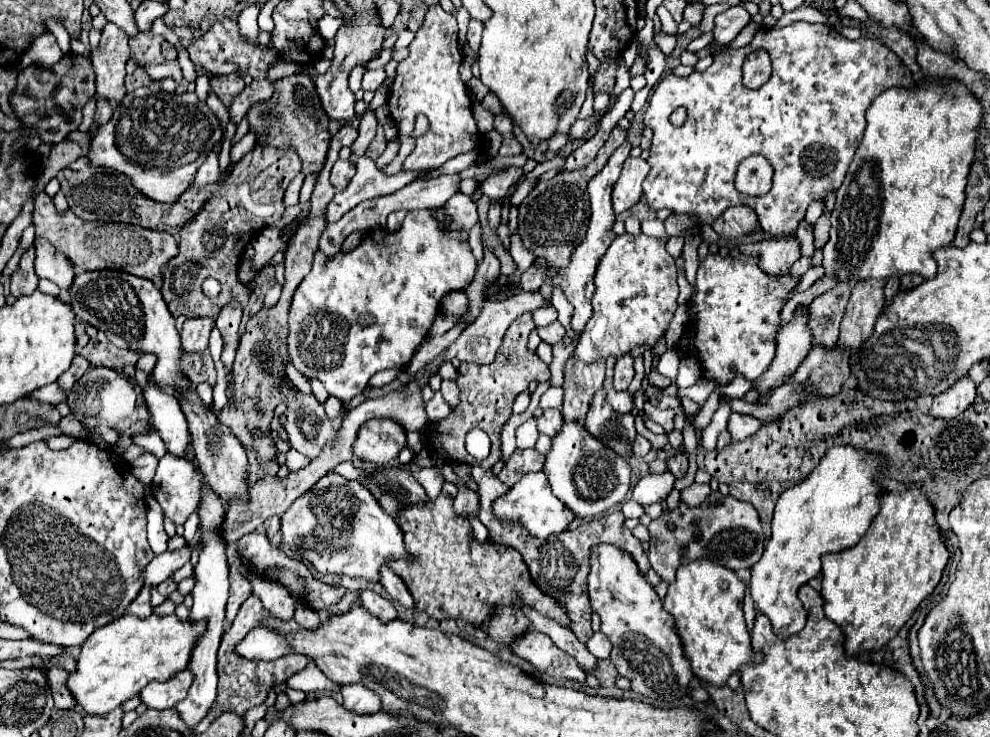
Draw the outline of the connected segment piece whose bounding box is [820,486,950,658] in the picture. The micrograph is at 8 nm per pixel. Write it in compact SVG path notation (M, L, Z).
M910 486L906 492L884 494L880 512L874 518L870 530L862 536L862 540L850 550L822 556L820 594L824 598L824 612L832 622L842 628L846 636L846 654L852 658L860 658L864 652L880 650L884 644L896 638L896 634L910 620L918 604L934 592L936 584L942 578L942 570L948 562L948 556L950 552L942 542L940 528L934 518L934 508L918 488Z

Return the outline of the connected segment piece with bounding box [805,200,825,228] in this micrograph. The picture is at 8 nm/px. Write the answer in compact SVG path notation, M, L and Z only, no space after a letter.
M821 200L810 204L805 216L805 220L812 228L814 227L814 222L817 221L818 218L822 215L824 206L825 206L825 201Z

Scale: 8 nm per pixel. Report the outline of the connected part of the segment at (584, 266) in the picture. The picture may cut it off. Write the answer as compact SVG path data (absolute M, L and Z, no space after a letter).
M624 142L608 160L608 164L588 182L588 194L590 194L590 202L592 202L592 218L590 218L590 226L588 226L588 232L584 236L584 240L578 244L578 248L574 250L572 254L572 260L566 268L562 270L550 270L546 268L546 264L542 264L542 260L536 260L530 268L530 272L524 272L522 276L522 290L538 290L542 286L542 280L544 276L552 276L554 278L554 284L562 284L564 288L564 294L568 298L568 302L574 306L574 316L572 316L572 330L576 334L582 334L588 320L592 318L592 294L594 294L594 272L596 272L596 266L598 266L598 260L602 258L602 254L606 252L606 248L610 246L610 242L616 238L616 234L612 232L612 226L614 226L614 210L612 210L612 202L610 202L610 194L612 194L612 188L620 176L620 168L622 168L622 162L628 158L630 154L630 144Z

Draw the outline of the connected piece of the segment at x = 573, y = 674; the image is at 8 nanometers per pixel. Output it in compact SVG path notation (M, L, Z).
M526 632L526 636L522 636L512 646L512 650L516 656L530 662L534 668L552 678L574 680L580 684L586 682L586 672L578 668L578 662L570 660L570 656L566 656L566 652L554 646L554 642L548 636L542 636L542 632Z

